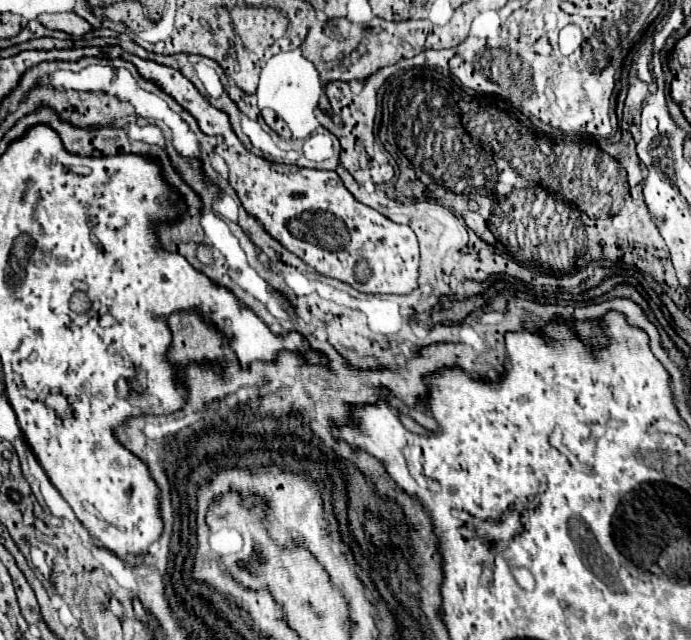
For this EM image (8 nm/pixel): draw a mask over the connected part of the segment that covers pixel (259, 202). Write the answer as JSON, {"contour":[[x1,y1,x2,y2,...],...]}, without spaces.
{"contour":[[115,47,113,57,123,57,135,63,145,79,153,79,199,121,199,127,205,135,221,137,221,147,217,145,215,153,227,161,231,177,229,183,237,191,247,213,259,219,269,235,279,239,311,269,319,271,321,275,345,281,361,293,405,295,417,287,419,245,409,225,395,223,383,213,357,201,335,171,273,163,247,151,231,129,229,115,221,109,215,109,179,69,159,65,151,59,141,59,129,51,123,51,121,47]]}

